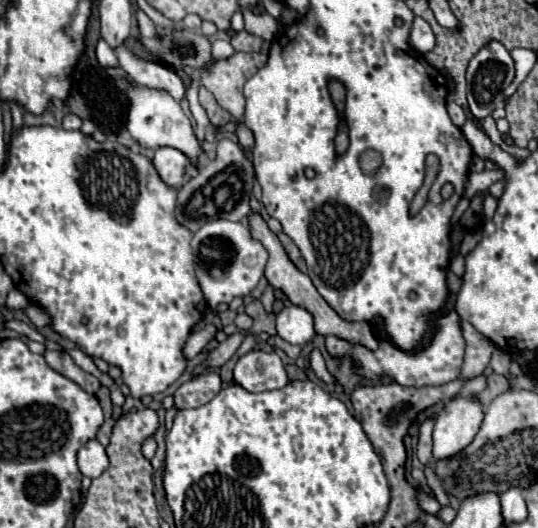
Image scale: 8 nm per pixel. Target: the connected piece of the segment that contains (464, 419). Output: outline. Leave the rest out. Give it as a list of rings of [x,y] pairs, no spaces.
[[[457,398],[447,402],[433,428],[433,458],[445,462],[465,450],[479,432],[481,420],[483,408],[477,400]]]

